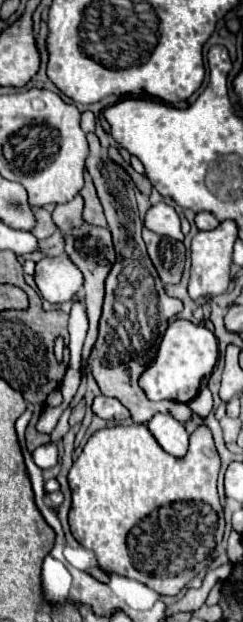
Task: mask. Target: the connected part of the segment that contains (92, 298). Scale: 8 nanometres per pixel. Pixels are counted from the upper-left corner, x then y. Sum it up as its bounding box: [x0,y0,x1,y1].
[53,195,115,364]

